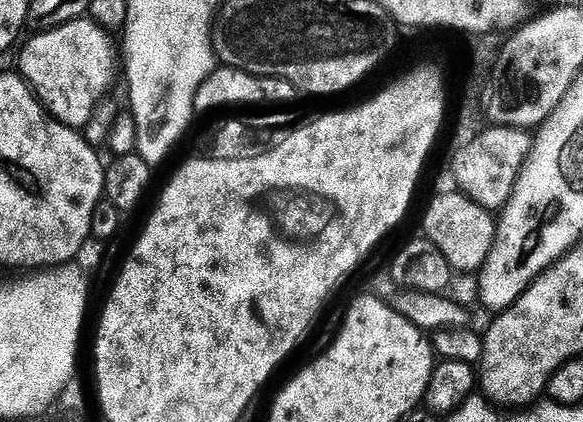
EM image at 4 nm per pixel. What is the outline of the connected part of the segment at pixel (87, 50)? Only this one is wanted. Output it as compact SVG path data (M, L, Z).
M87 17L32 36L27 44L22 44L18 70L52 119L67 127L83 129L94 117L99 102L110 93L115 74L118 71L120 74L121 59L115 56L116 40L114 43L108 32Z

